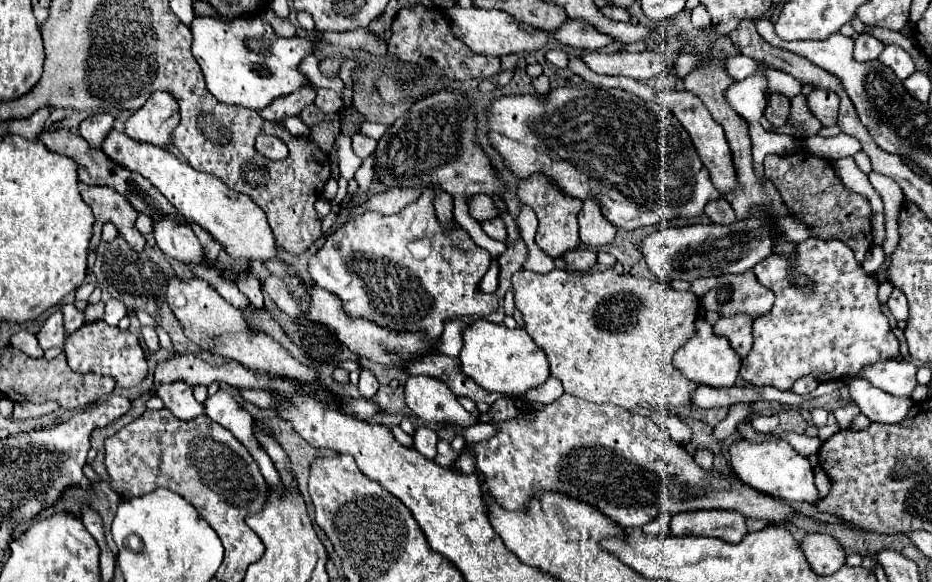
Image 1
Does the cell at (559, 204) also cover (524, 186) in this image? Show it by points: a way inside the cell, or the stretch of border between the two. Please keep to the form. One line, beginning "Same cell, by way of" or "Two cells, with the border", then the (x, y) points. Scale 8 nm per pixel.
Same cell, by way of (552, 191)

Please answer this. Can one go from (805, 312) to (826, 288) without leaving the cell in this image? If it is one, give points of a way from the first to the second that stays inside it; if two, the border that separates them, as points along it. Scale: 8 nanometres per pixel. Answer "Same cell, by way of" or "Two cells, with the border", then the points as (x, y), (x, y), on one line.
Same cell, by way of (819, 293)

